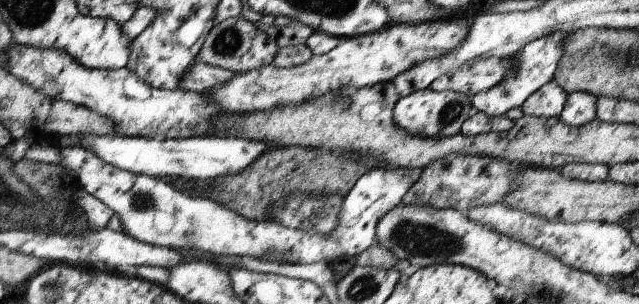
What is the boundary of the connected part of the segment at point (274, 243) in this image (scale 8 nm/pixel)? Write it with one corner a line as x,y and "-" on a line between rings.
81,147
61,149
61,166
75,174
75,183
95,199
103,202
118,214
123,224
123,232
129,237
143,243
150,243
168,248
194,248
213,254
229,254
253,256
263,261
279,261
280,263
317,263
321,260
334,262
343,255
357,257
375,242
375,230
379,220
394,207
405,200
411,186
420,178
423,169
379,168
369,171
344,196
337,218
337,223
330,233
319,233
312,229
300,230
282,226
275,221
253,221
210,199
193,196
187,191
180,191
163,179
155,179
146,175
126,172
114,168
96,158
90,151

